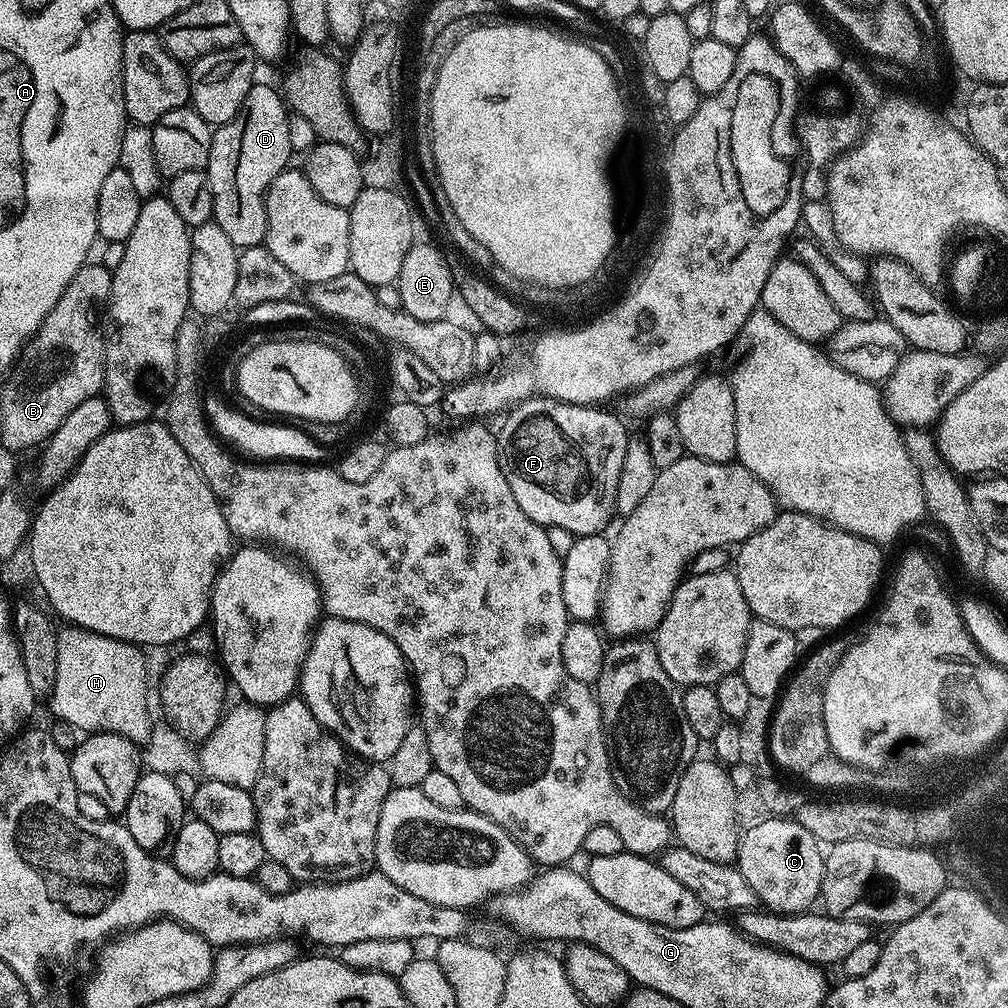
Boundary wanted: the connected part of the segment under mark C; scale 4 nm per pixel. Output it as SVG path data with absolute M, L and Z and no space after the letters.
M764 818L761 824L743 829L734 864L767 911L799 914L817 903L824 877L824 857L820 841L795 818Z

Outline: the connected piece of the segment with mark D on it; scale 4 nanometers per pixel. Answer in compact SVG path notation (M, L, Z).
M253 83L250 94L246 94L246 102L242 102L242 110L230 122L219 125L212 133L210 158L208 159L207 173L210 190L214 198L212 211L214 222L226 230L226 238L234 242L238 250L246 248L259 248L264 244L266 234L266 206L264 195L274 178L289 167L288 159L294 156L290 146L290 126L288 118L289 109L286 101L279 91L276 92L268 84Z

